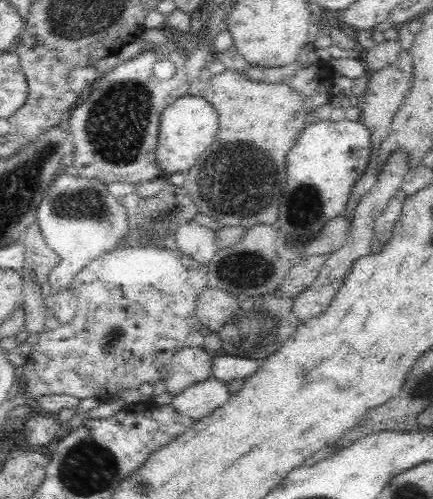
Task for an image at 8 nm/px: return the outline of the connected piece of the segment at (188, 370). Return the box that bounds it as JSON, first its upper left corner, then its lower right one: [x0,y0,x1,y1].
[164,346,214,395]

